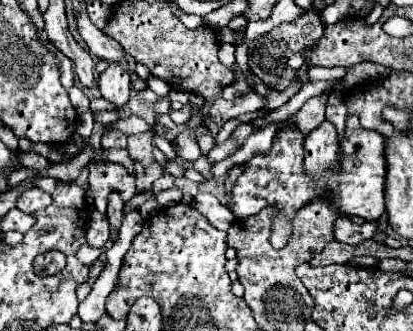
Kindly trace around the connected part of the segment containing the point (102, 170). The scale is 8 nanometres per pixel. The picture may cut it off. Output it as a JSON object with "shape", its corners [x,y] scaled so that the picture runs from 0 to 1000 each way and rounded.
{"shape":[[[215,489],[215,568],[230,598],[230,628],[259,640],[259,592],[269,574],[288,574],[300,610],[310,613],[327,589],[341,583],[327,562],[327,532],[312,526],[293,495],[278,489]]]}

